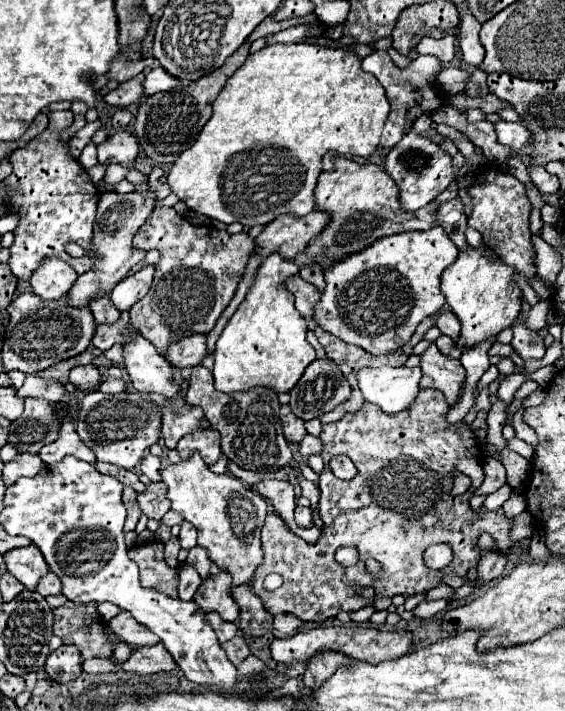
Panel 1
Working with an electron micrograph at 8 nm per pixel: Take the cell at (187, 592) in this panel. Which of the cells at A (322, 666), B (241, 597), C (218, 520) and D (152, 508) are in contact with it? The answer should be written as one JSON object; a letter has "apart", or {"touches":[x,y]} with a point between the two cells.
{"A":"apart","B":"apart","C":"apart","D":"apart"}

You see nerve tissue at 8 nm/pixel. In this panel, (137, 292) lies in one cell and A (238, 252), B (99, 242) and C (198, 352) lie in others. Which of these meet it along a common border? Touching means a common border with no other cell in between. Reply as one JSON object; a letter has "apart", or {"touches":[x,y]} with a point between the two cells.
{"A":{"touches":[147,290]},"B":{"touches":[115,285]},"C":"apart"}

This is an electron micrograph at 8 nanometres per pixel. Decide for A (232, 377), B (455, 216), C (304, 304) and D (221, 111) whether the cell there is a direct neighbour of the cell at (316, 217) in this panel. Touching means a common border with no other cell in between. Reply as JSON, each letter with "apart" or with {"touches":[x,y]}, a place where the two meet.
{"A":{"touches":[279,253]},"B":{"touches":[319,234]},"C":"apart","D":{"touches":[290,213]}}

